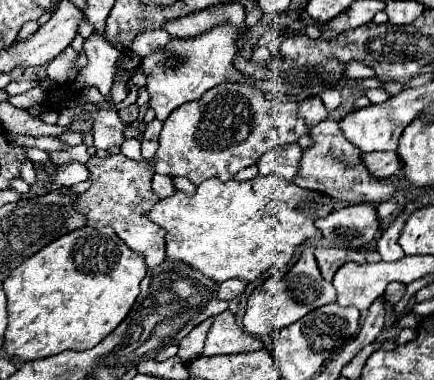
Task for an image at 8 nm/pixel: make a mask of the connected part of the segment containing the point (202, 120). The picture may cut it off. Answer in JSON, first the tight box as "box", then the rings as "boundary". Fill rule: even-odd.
{"box":[149,82,309,186],"boundary":[[[225,82],[203,94],[195,102],[181,104],[165,122],[159,148],[149,160],[157,174],[185,176],[195,186],[207,178],[231,180],[241,168],[251,166],[267,150],[295,144],[309,126],[297,116],[297,100],[267,100],[261,90],[249,84]]]}

